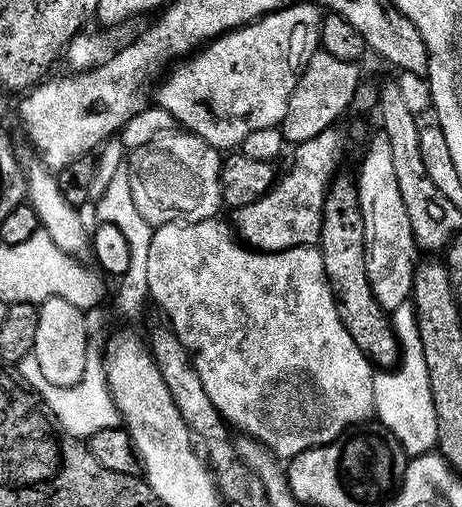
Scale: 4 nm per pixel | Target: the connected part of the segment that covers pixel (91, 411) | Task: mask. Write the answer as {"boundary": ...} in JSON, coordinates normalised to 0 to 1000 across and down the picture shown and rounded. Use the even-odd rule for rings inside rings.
{"boundary":[[[190,694],[184,702],[182,742],[162,761],[149,763],[126,761],[113,757],[113,750],[102,750],[95,734],[87,734],[87,718],[78,718],[69,702],[45,706],[35,716],[35,730],[43,744],[91,783],[102,811],[154,862],[177,868],[225,844],[258,842],[264,826],[238,773],[232,712],[221,702],[203,702],[201,696]]]}

